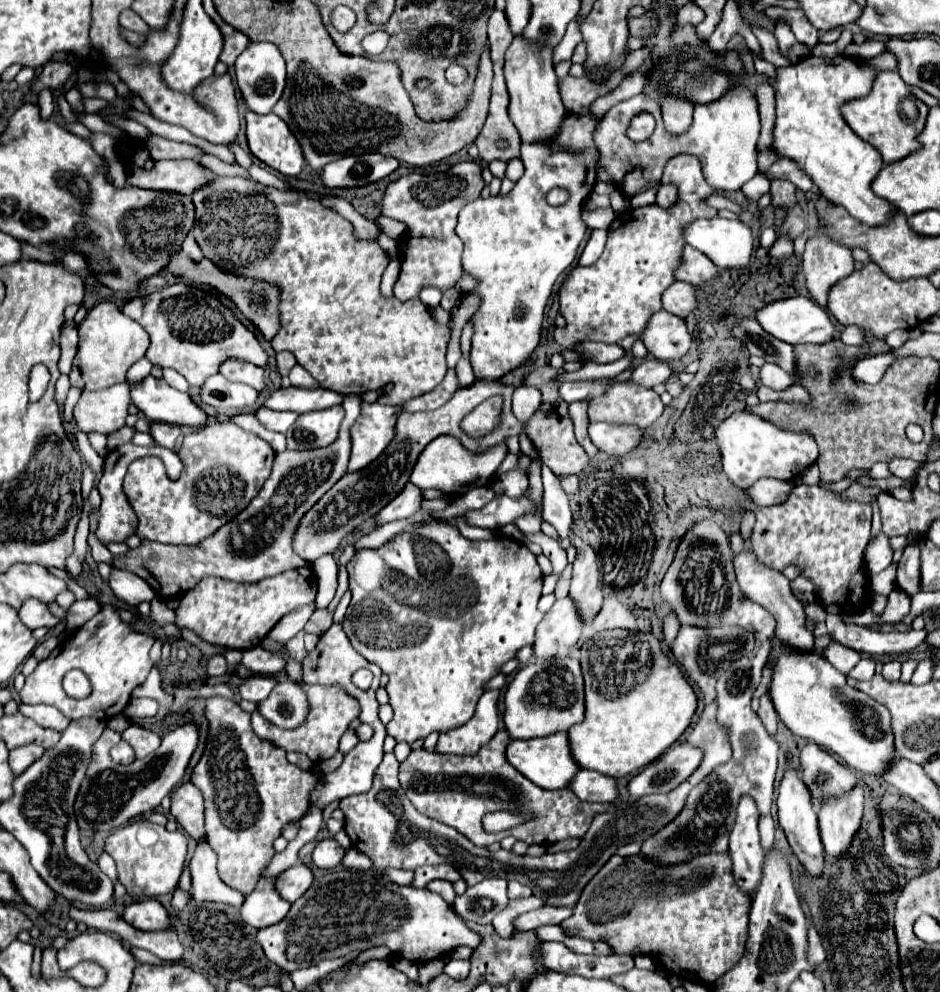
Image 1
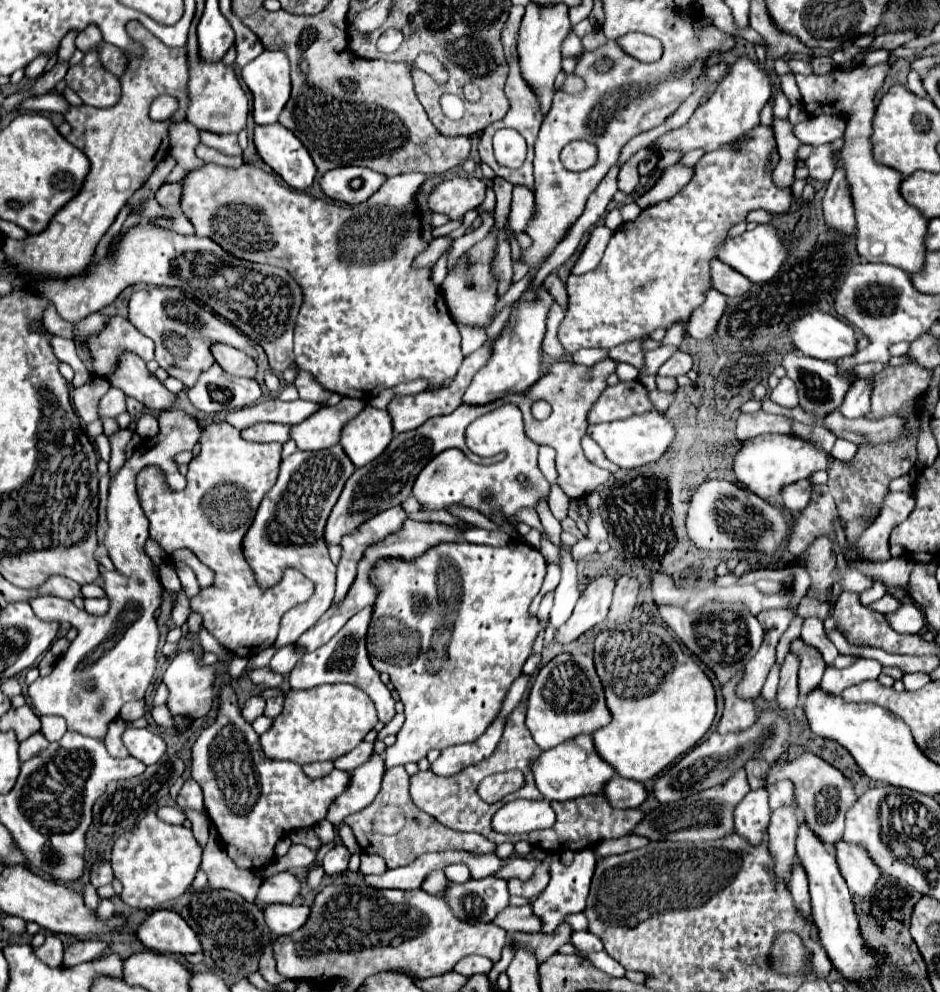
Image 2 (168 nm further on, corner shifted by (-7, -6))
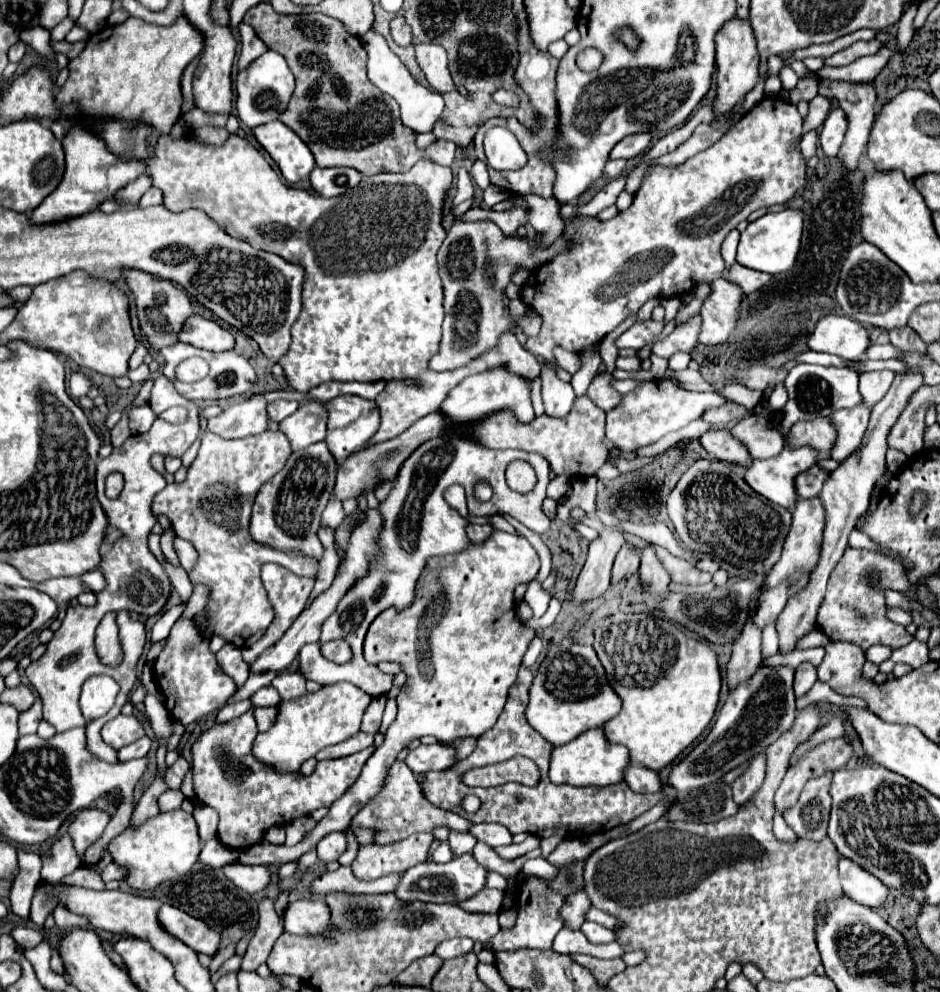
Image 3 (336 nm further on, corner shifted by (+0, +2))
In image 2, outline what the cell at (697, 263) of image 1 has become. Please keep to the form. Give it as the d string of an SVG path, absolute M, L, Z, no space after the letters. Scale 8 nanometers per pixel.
M712 259L710 261L710 279L712 279L712 287L728 297L736 297L736 295L742 295L750 289L750 281L740 275L738 271L734 271L732 267L728 267L726 263L718 261L718 259Z

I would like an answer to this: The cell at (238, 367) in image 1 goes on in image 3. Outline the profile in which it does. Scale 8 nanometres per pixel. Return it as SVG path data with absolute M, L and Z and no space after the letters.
M191 315L191 319L187 319L187 323L183 323L179 341L189 343L199 349L215 351L215 353L229 351L235 347L233 335L227 329L219 327L215 321L205 319L203 315Z

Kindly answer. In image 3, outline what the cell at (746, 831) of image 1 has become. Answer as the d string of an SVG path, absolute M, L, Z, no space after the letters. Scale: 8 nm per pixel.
M755 755L755 759L749 761L747 771L733 781L731 789L733 789L735 803L745 803L759 789L759 785L765 779L765 765L767 765L767 757Z

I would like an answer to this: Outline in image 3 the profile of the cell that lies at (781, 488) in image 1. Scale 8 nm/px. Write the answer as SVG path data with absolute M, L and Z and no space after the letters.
M815 465L815 467L811 467L811 471L807 471L807 473L801 473L799 477L797 477L797 493L801 495L801 497L815 497L815 495L819 495L819 491L821 491L821 487L823 487L823 483L827 481L827 477L829 477L831 473L827 471L827 469L821 469L819 465Z

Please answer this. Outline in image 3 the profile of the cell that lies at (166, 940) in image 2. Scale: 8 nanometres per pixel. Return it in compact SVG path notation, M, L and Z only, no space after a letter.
M163 905L159 911L159 921L171 935L181 939L193 951L205 953L209 957L217 953L221 935L219 931L213 931L213 927L207 927L207 923L203 923L201 919L195 919L189 913L171 905Z

